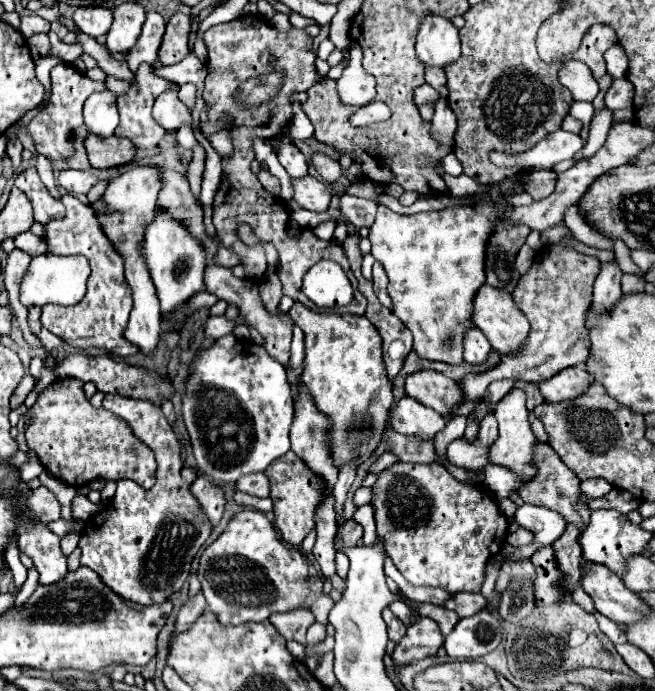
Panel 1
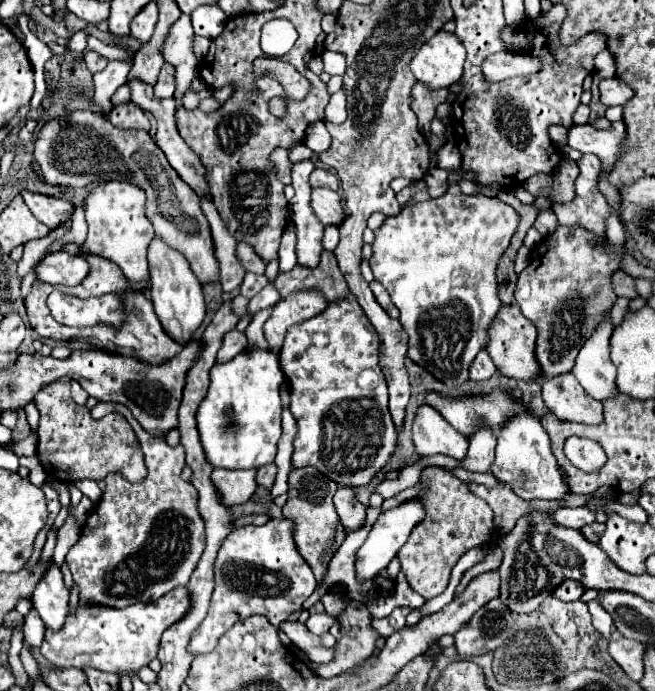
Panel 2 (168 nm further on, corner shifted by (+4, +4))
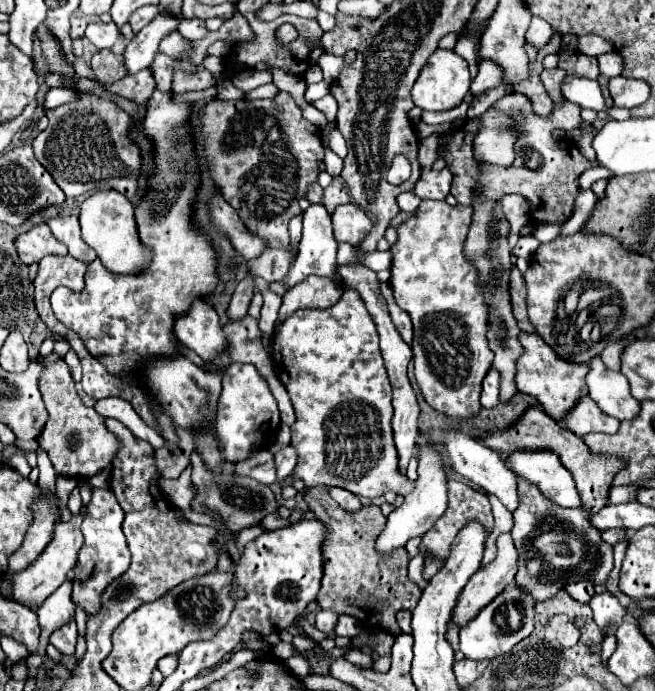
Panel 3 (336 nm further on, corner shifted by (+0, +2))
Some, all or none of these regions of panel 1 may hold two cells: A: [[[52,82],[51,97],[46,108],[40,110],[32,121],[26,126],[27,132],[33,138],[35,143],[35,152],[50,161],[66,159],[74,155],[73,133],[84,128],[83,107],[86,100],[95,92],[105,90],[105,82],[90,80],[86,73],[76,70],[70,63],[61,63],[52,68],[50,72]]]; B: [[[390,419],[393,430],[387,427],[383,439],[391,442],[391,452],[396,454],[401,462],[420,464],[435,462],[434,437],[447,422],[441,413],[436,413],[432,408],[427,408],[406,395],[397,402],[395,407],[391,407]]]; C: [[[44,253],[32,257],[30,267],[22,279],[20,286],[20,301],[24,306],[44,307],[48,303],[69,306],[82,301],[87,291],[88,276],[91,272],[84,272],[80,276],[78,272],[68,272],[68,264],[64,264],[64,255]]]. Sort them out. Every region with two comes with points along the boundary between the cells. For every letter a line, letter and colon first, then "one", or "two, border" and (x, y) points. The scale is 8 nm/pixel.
A: one
B: two, border (392, 430), (412, 436), (432, 443)
C: one

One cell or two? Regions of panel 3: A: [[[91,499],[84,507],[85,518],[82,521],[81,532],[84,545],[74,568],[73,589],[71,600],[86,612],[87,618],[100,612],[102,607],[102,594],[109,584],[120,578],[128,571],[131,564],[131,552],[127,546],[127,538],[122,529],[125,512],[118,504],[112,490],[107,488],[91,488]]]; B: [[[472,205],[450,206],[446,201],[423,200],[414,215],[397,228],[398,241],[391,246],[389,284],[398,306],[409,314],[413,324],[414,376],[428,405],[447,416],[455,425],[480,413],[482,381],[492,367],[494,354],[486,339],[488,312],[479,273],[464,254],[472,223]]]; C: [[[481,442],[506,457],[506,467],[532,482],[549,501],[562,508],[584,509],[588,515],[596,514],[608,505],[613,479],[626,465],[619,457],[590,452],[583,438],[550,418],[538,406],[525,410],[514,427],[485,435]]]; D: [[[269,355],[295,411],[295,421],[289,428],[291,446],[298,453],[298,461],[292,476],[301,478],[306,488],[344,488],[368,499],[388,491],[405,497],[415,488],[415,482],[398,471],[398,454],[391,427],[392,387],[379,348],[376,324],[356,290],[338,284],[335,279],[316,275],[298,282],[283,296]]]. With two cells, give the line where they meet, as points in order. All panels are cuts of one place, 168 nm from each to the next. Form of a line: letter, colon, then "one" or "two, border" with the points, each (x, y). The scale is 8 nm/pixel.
A: one
B: one
C: two, border (505, 456), (513, 450), (550, 450), (571, 474), (581, 508)
D: two, border (345, 287), (340, 297), (329, 307), (322, 309), (300, 308), (276, 325)

